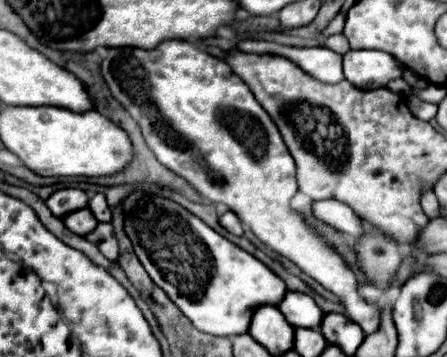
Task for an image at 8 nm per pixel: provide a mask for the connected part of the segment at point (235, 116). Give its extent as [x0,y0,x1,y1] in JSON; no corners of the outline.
[101,40,379,334]

